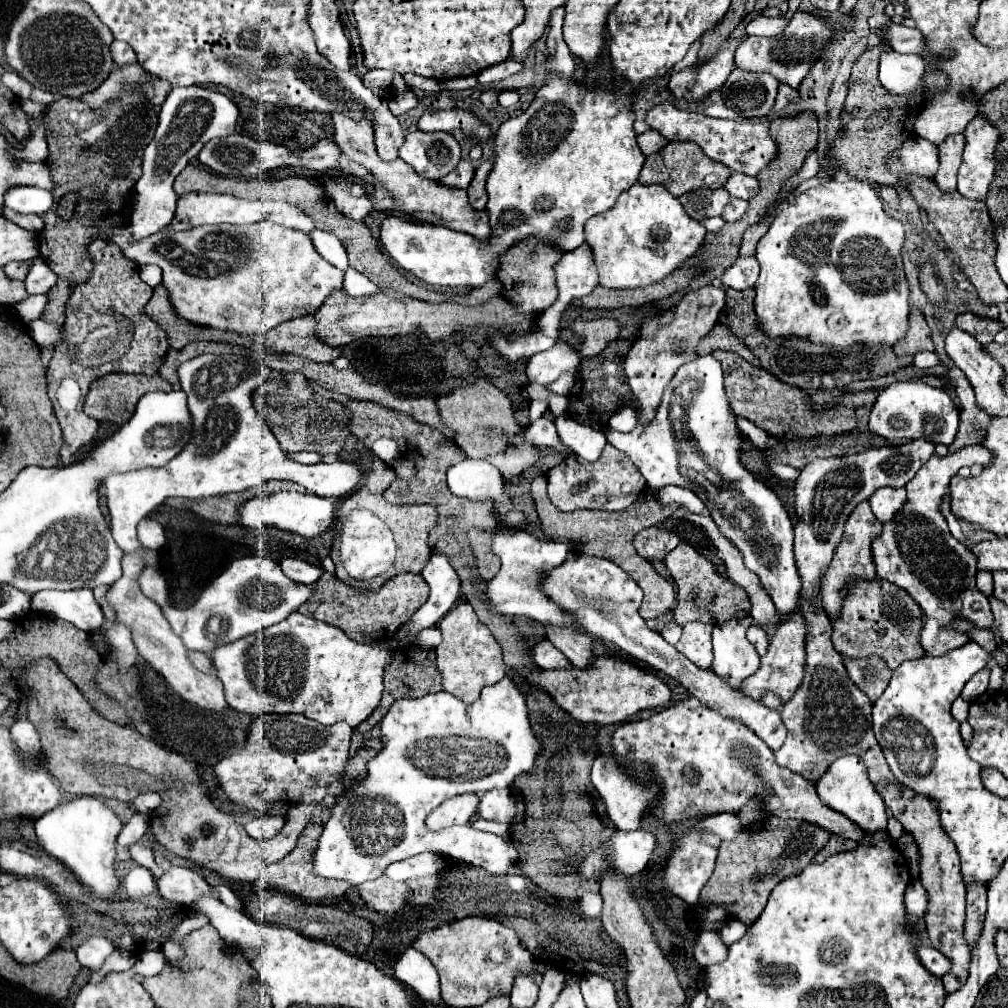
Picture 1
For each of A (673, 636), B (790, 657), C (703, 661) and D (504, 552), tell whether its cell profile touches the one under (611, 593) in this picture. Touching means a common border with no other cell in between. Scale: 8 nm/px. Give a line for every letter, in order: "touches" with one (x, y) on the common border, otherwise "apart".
A: touches (667, 641)
B: touches (752, 699)
C: touches (689, 660)
D: touches (548, 597)

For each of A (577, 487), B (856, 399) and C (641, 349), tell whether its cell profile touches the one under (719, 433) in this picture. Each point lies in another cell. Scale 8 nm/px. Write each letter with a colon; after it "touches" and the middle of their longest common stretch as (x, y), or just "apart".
A: touches (631, 461)
B: touches (723, 383)
C: touches (664, 389)

